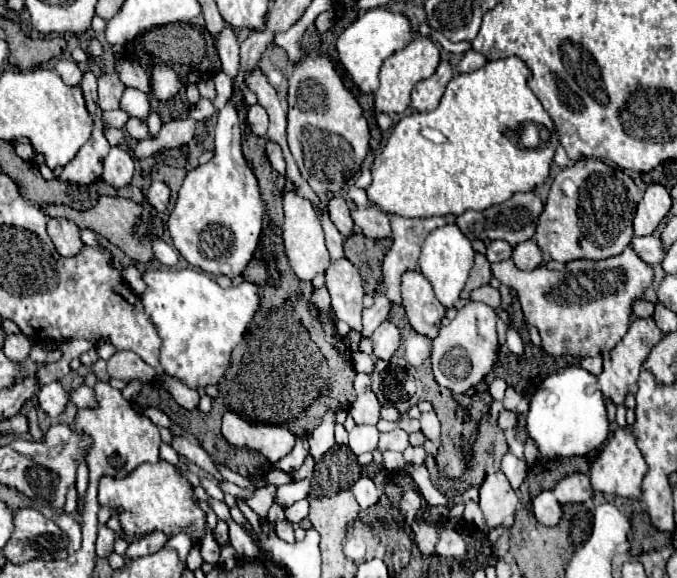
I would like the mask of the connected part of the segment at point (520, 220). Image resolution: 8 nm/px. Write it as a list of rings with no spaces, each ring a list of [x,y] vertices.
[[[523,192],[523,194],[513,194],[507,202],[495,204],[483,212],[467,210],[455,218],[455,224],[459,226],[459,230],[463,230],[463,234],[471,242],[473,240],[507,240],[511,246],[517,246],[519,242],[533,238],[541,212],[543,212],[543,200],[535,192]]]

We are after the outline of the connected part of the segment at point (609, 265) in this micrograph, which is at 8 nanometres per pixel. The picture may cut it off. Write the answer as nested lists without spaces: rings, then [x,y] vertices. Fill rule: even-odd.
[[[627,246],[621,254],[611,256],[611,258],[603,258],[603,260],[575,260],[565,264],[563,270],[547,270],[545,266],[539,266],[531,272],[521,272],[517,270],[511,260],[503,260],[497,264],[491,264],[493,276],[513,288],[517,292],[517,298],[521,302],[523,308],[523,316],[527,326],[535,326],[539,330],[541,336],[541,346],[549,356],[605,356],[609,354],[617,342],[623,338],[623,334],[627,332],[629,324],[631,324],[631,306],[635,300],[641,300],[643,294],[649,290],[649,286],[653,284],[653,266],[647,266],[647,262],[643,262],[635,250],[631,250],[631,246]]]

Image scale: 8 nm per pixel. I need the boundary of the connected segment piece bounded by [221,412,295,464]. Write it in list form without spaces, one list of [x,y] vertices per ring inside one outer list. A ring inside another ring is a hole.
[[[225,412],[221,432],[231,446],[261,452],[271,464],[287,456],[295,444],[295,436],[285,426],[249,424],[235,412]]]

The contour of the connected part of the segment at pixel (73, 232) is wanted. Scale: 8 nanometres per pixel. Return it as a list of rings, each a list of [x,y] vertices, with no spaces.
[[[49,218],[47,220],[47,234],[51,236],[55,250],[61,256],[75,256],[85,246],[81,242],[81,230],[67,218]]]

